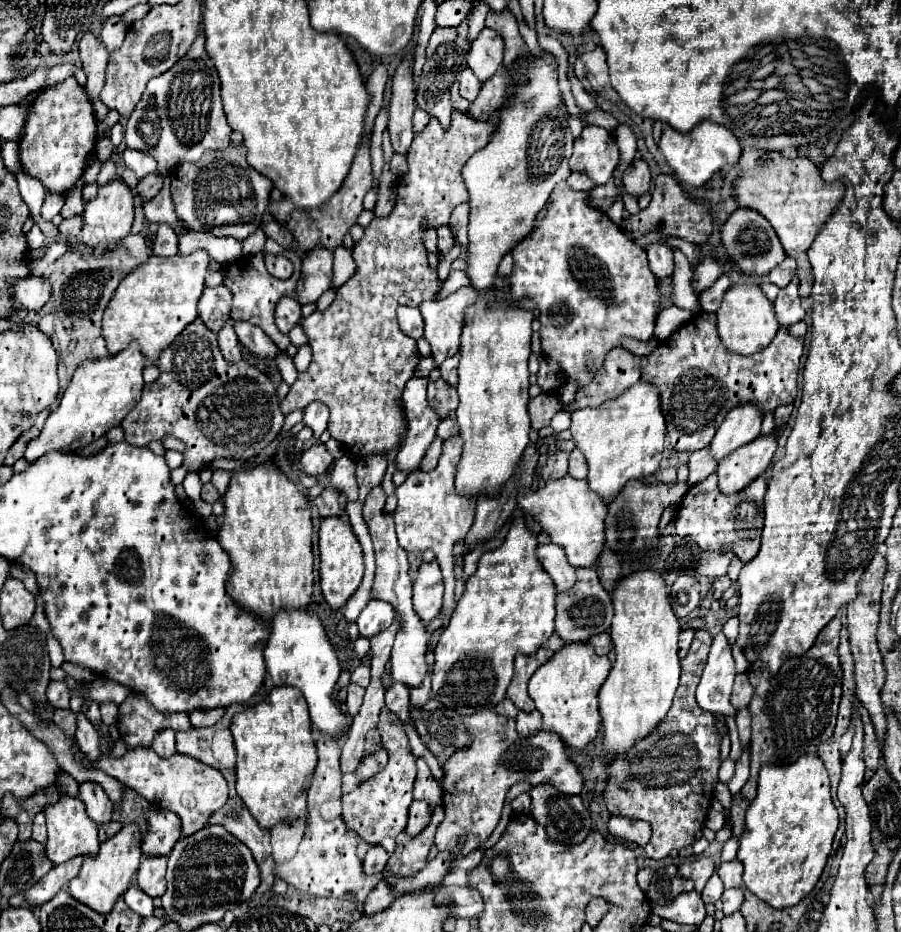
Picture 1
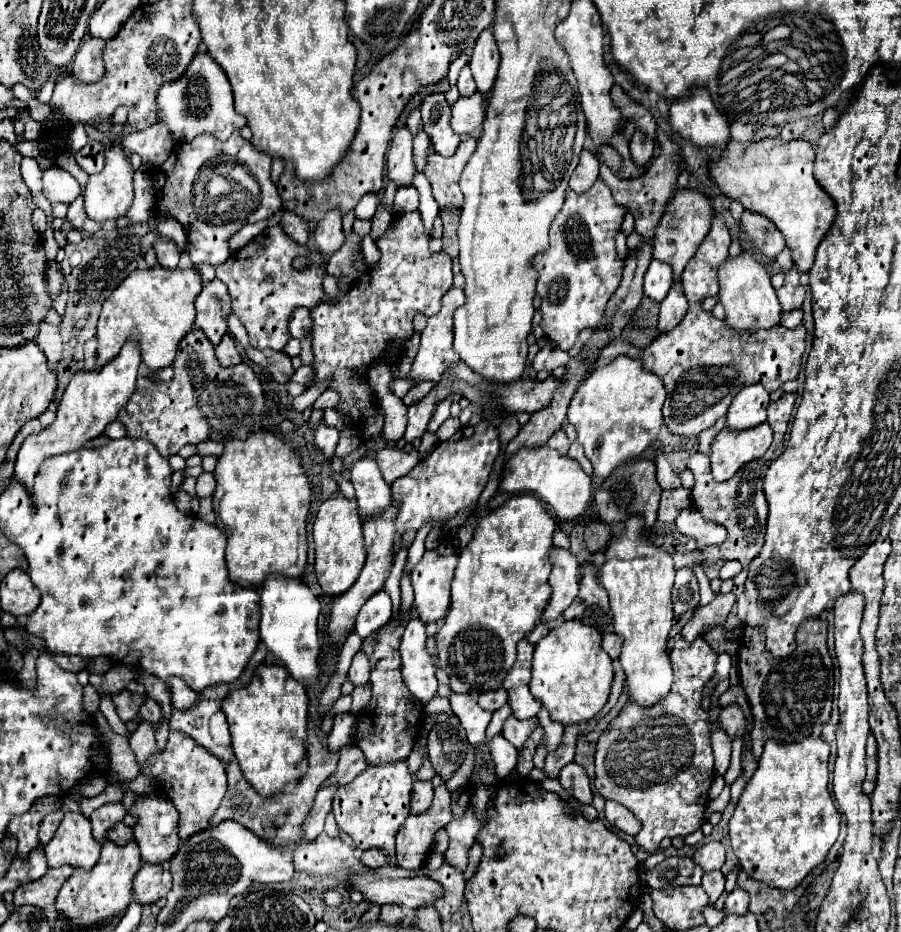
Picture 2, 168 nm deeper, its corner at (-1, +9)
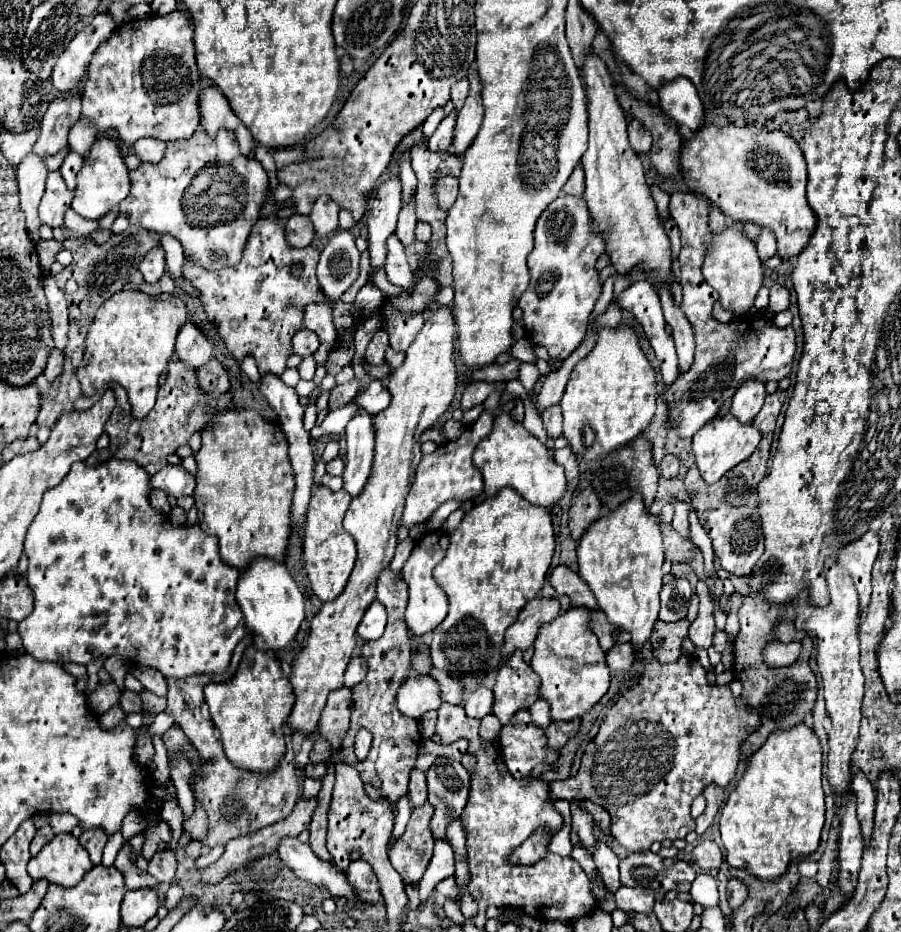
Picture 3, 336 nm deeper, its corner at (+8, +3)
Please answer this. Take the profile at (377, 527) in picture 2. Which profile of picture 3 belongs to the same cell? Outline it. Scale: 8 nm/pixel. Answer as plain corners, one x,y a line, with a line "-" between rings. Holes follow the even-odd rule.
438,308
424,324
424,328
420,330
420,334
416,336
416,340
410,344
410,348
406,350
406,358
402,362
400,368
396,368
388,380
388,392
392,396
390,406
382,412
378,412
374,416
374,430
376,430
376,448
374,448
374,464
372,464
372,472
370,472
370,480
366,482
364,490
352,498
352,504
344,516
344,530
356,540
358,546
358,560
356,566
352,570
352,576
344,588
344,592
332,600
326,602
320,612
312,618
310,624
310,634
308,634
308,642
302,648
300,654
296,654
294,664
292,664
292,674
290,674
290,682
294,686
294,694
296,694
296,704
292,708
292,714
288,718
288,726
292,728
292,732
300,732
304,736
312,736
318,732
318,720
320,720
320,712
326,704
326,698
332,690
342,688
344,686
344,670
352,658
354,646
356,646
356,628
366,612
366,608
374,602
376,598
376,578
378,574
390,564
394,550
396,550
396,530
400,526
400,518
402,518
402,506
406,500
406,494
410,490
410,486
414,484
414,476
416,476
416,468
420,464
422,452
420,452
420,436
424,430
428,430
432,424
438,422
438,418
450,408
454,394
456,394
456,364
454,364
454,342
456,342
456,324
452,318
450,308

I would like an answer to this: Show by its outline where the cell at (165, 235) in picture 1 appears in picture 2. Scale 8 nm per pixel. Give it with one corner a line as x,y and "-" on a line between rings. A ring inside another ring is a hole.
163,236
157,238
155,252
157,252
157,262
161,266
167,266
167,268
175,268
177,262
179,262
179,256
181,256
177,244
173,240
169,240
169,238
163,238

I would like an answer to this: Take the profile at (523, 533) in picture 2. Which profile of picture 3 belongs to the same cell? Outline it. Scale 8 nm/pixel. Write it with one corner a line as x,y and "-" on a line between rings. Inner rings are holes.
512,488
498,490
498,496
486,498
470,512
466,512
460,526
450,534
450,546
444,560
434,568
434,578
450,600
450,612
434,630
434,640
430,644
436,668
448,670
456,680
464,684
466,690
474,690
484,682
488,674
498,670
504,632
516,622
518,612
526,606
526,602
538,596
542,590
554,556
554,546
556,540
550,508
526,502

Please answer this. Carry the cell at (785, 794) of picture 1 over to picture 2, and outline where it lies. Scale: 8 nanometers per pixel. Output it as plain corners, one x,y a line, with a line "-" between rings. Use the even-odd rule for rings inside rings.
809,736
793,744
779,744
779,742
765,744
757,770
753,778
747,782
739,798
739,804
735,808
735,814
729,822
733,852
739,858
741,868
753,880
779,890
793,890
813,868
817,868
825,860
829,848
839,836
839,812
827,790
827,780
829,780
827,760
829,760
829,748
827,744
823,744
821,738

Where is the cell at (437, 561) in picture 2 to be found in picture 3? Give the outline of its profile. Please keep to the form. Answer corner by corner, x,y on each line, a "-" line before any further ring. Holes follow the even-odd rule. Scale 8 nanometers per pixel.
434,530
432,534
428,532
414,546
408,562
402,568
402,576
408,584
408,594
410,594
408,608
406,608
406,626
414,636
422,636
426,632
432,632
448,614
448,598
432,576
432,570
444,558
446,548
448,548
448,534
444,534
444,530

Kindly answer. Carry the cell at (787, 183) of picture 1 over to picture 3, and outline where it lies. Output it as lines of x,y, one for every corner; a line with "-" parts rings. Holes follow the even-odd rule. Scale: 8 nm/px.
704,122
698,132
690,140
682,144
680,150
680,170
684,176
684,182
690,190
704,194
714,206
722,210
728,218
736,222
756,222
762,226
768,226
776,234
778,242
778,254
784,260
792,260
800,254
802,246
810,240
816,216
806,200
806,162
800,146
794,138
784,134
782,130
766,130
756,126
716,126
710,122

